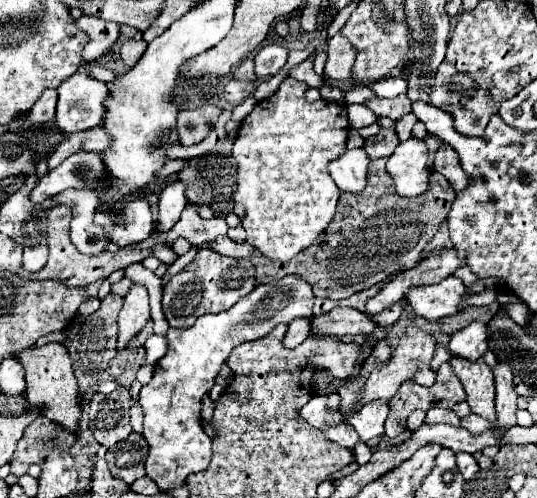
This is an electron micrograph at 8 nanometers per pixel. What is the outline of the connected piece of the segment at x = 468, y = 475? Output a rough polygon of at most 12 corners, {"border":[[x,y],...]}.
{"border":[[459,452],[457,468],[465,480],[479,472],[477,460],[467,452]]}

